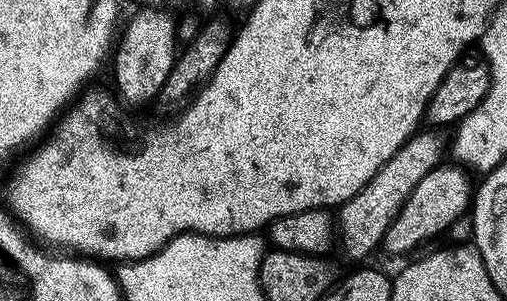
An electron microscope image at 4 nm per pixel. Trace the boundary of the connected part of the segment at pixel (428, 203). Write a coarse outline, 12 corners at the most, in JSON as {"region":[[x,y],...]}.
{"region":[[431,170],[385,232],[383,249],[409,253],[466,216],[469,177]]}

